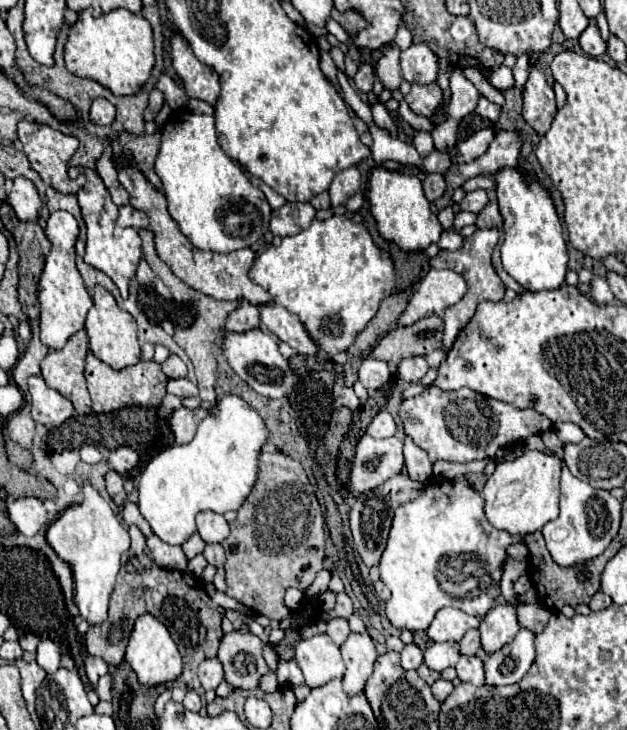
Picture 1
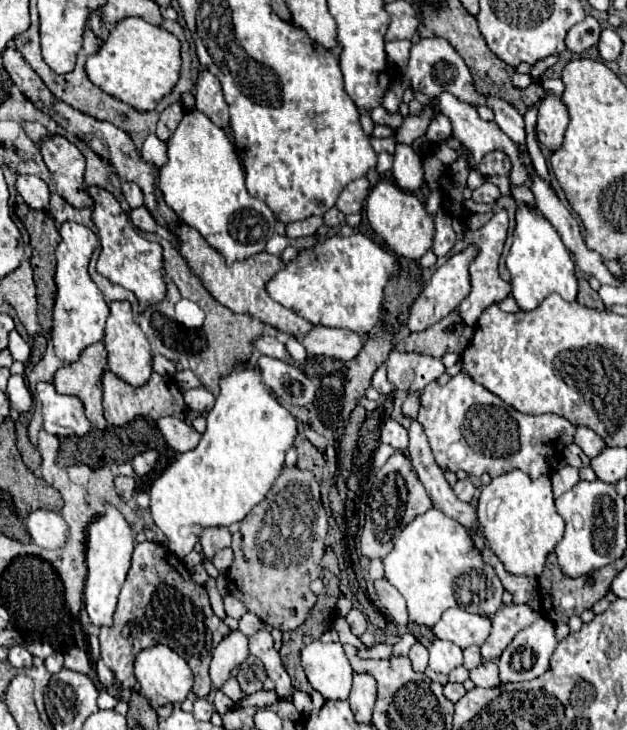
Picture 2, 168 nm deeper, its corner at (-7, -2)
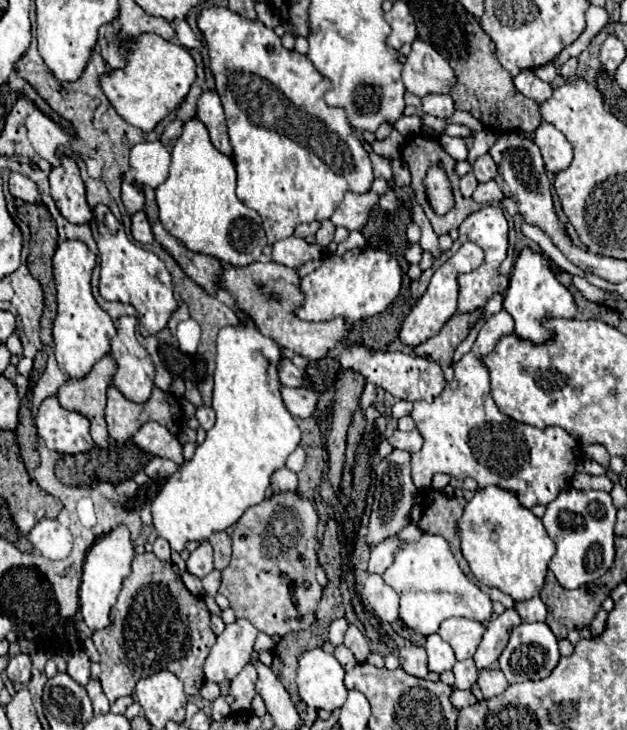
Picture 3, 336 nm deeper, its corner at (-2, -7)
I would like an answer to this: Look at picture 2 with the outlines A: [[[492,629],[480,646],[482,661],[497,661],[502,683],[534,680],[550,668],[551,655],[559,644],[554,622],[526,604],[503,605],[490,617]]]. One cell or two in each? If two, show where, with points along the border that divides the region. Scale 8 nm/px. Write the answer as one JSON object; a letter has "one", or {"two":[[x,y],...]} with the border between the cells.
{"A":{"two":[[541,616],[523,627],[504,648],[497,660]]}}

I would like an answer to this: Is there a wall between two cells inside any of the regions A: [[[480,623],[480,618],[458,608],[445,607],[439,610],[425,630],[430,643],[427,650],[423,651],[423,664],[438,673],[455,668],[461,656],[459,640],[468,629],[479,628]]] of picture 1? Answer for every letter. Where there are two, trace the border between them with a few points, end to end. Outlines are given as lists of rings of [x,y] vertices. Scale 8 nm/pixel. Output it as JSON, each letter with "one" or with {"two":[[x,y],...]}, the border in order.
{"A":{"two":[[430,642],[448,640],[458,642]]}}

